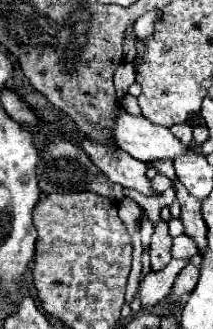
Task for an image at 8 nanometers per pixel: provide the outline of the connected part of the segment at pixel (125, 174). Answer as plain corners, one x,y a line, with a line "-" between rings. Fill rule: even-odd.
79,140
79,144
89,154
93,164
99,166
113,182
133,188
143,196
159,196
153,192
153,180
147,176
149,166
145,162
137,162
123,150
111,152
107,146
101,146
93,140

